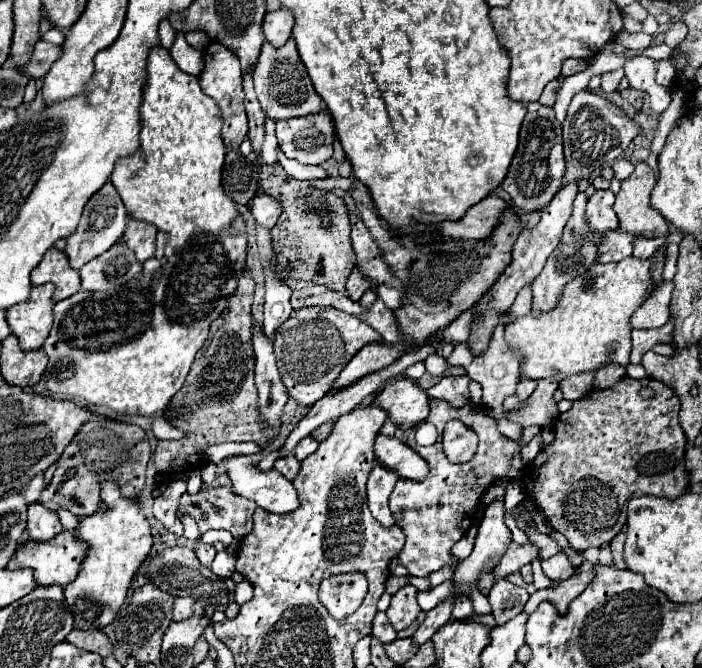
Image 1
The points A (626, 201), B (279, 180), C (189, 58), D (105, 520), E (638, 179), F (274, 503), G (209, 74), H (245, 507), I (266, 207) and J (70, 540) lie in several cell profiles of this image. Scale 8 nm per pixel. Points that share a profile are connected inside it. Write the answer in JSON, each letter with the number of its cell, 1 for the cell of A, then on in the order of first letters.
{"A":1,"B":2,"C":3,"D":4,"E":1,"F":5,"G":6,"H":7,"I":8,"J":9}

